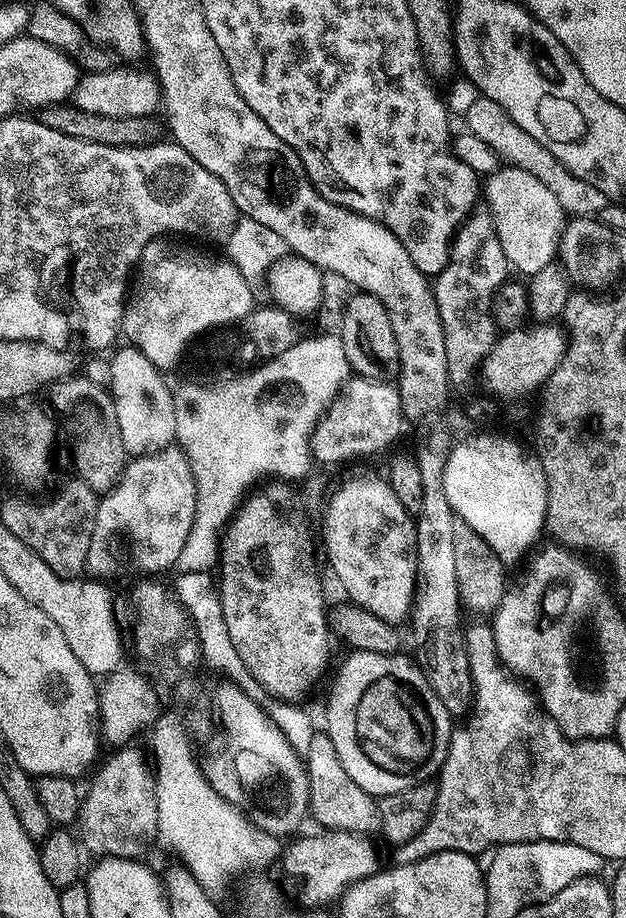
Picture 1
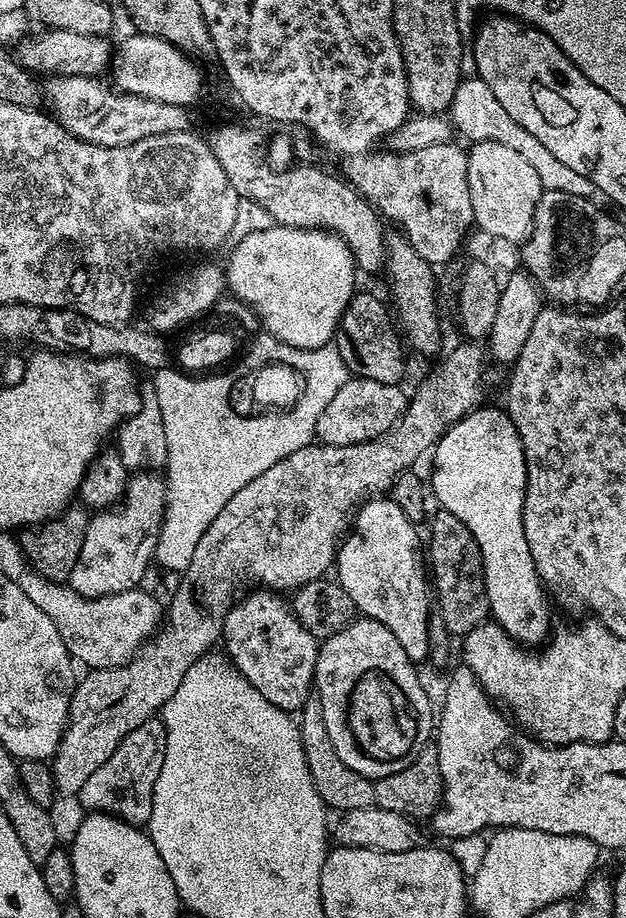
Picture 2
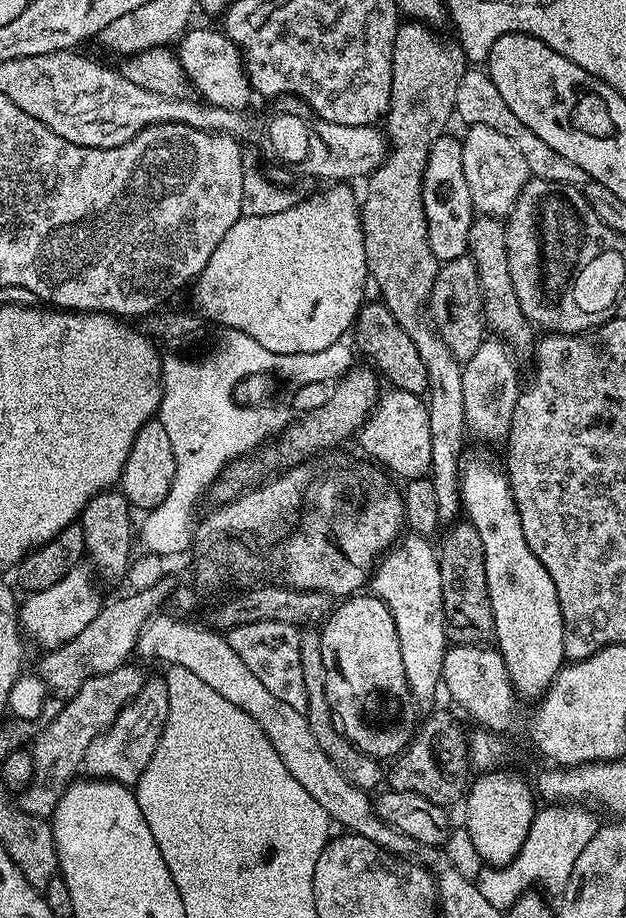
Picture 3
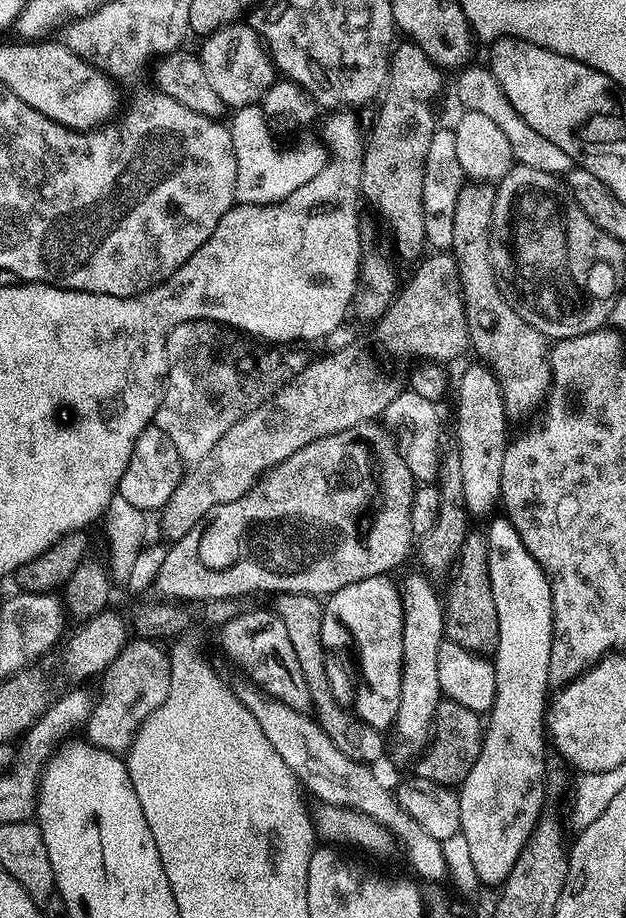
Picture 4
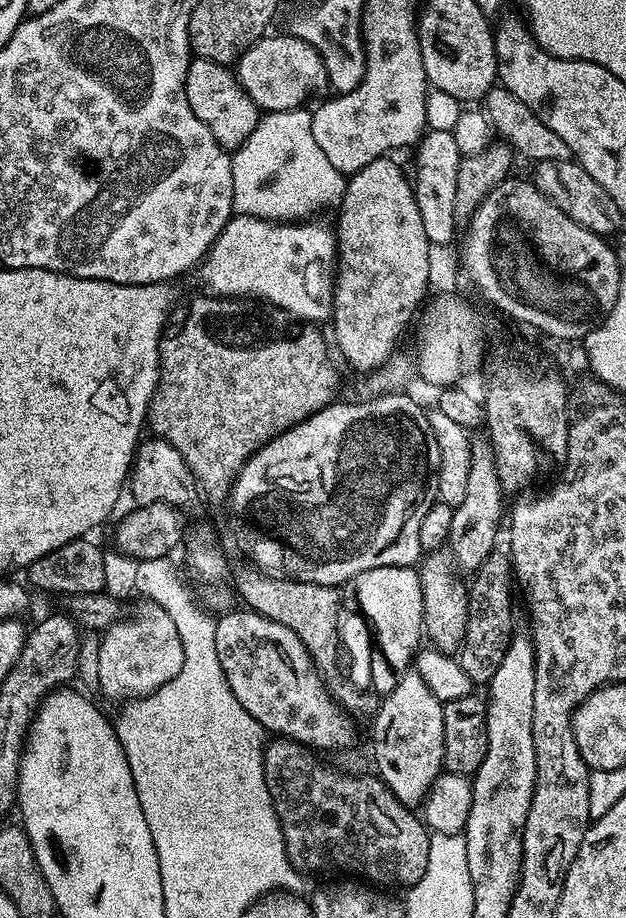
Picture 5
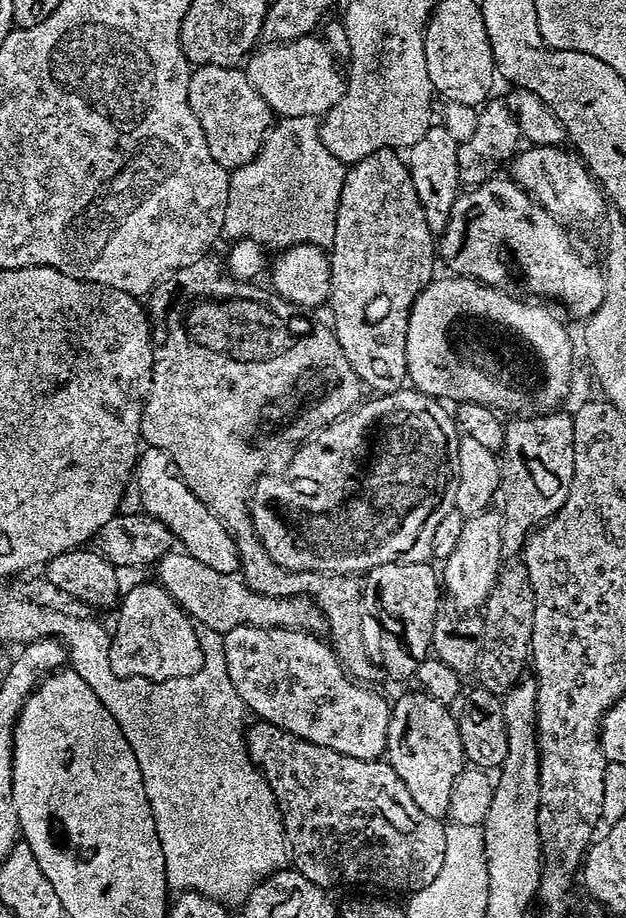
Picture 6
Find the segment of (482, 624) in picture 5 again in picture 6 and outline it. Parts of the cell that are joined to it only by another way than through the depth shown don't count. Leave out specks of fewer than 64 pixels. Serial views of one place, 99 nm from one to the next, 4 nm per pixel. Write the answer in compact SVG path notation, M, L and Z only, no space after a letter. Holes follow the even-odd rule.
M522 562L513 564L516 564L513 568L501 567L482 609L484 631L480 641L480 657L476 663L475 675L480 676L479 687L497 694L510 691L520 681L529 667L532 655L532 631L534 630L534 606L536 605L534 586L530 586L530 574L526 566Z

